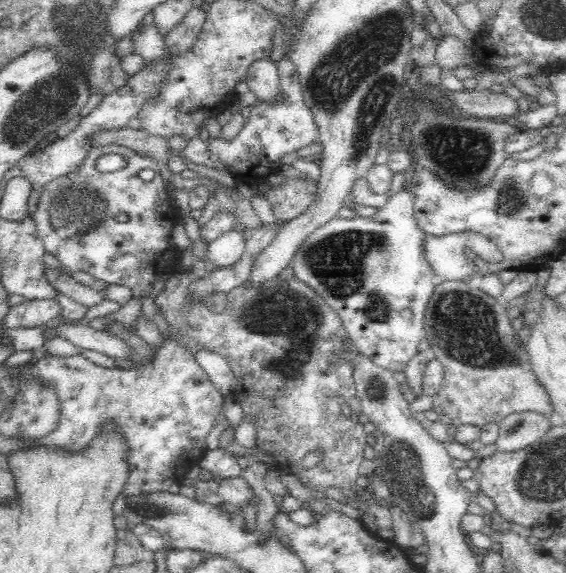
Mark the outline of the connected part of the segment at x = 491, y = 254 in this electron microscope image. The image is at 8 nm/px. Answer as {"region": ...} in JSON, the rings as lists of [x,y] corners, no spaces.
{"region":[[[460,232],[445,234],[444,236],[434,236],[433,234],[424,234],[422,236],[422,249],[424,249],[424,256],[434,274],[441,276],[446,280],[461,280],[466,282],[468,286],[479,288],[482,281],[482,275],[477,274],[471,255],[480,256],[486,262],[500,262],[503,258],[502,253],[494,242],[488,238],[470,232]]]}

